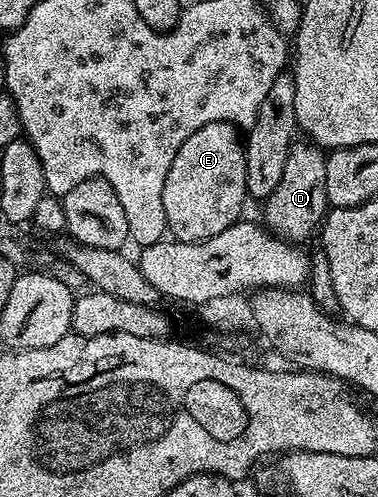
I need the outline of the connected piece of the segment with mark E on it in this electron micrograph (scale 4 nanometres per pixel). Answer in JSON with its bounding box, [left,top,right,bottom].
[161,122,248,242]

